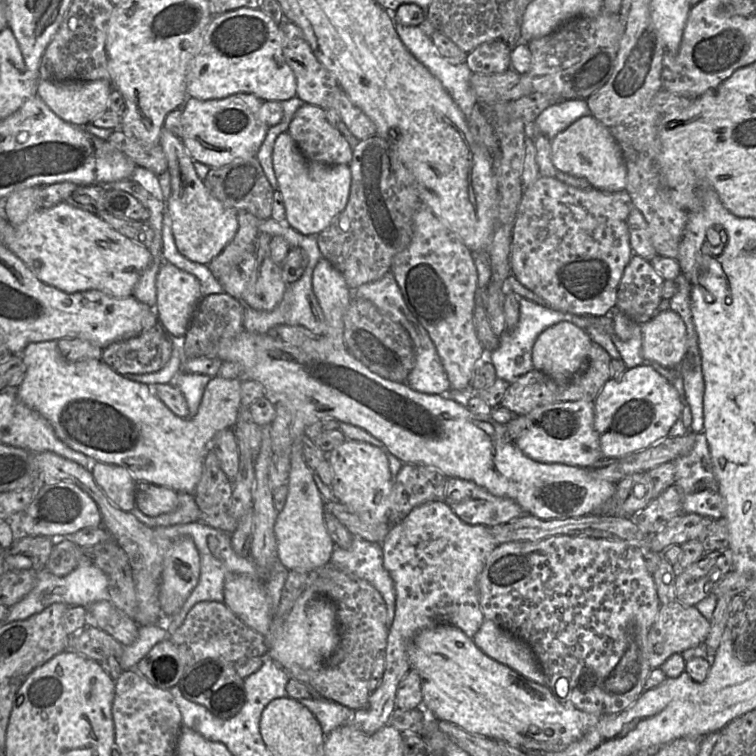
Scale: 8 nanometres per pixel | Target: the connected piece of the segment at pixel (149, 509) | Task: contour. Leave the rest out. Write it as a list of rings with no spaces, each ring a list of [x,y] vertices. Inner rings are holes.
[[[139,482],[135,495],[135,507],[147,516],[159,516],[175,510],[177,492],[168,487]]]

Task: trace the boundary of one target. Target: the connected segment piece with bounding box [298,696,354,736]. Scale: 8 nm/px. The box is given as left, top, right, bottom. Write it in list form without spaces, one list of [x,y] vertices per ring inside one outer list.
[[[319,696],[298,701],[314,714],[325,736],[334,729],[349,724],[354,716],[354,710]]]

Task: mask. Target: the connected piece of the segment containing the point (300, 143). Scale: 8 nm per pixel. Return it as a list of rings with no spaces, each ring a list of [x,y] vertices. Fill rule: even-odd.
[[[303,104],[294,113],[286,131],[303,157],[310,162],[325,165],[346,164],[352,160],[352,148],[337,128],[332,127],[325,117],[325,110],[318,106]]]

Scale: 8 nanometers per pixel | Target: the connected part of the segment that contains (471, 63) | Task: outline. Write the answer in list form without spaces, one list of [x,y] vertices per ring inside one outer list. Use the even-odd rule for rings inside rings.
[[[501,40],[483,43],[466,54],[465,63],[476,74],[499,74],[511,68],[512,47]]]

